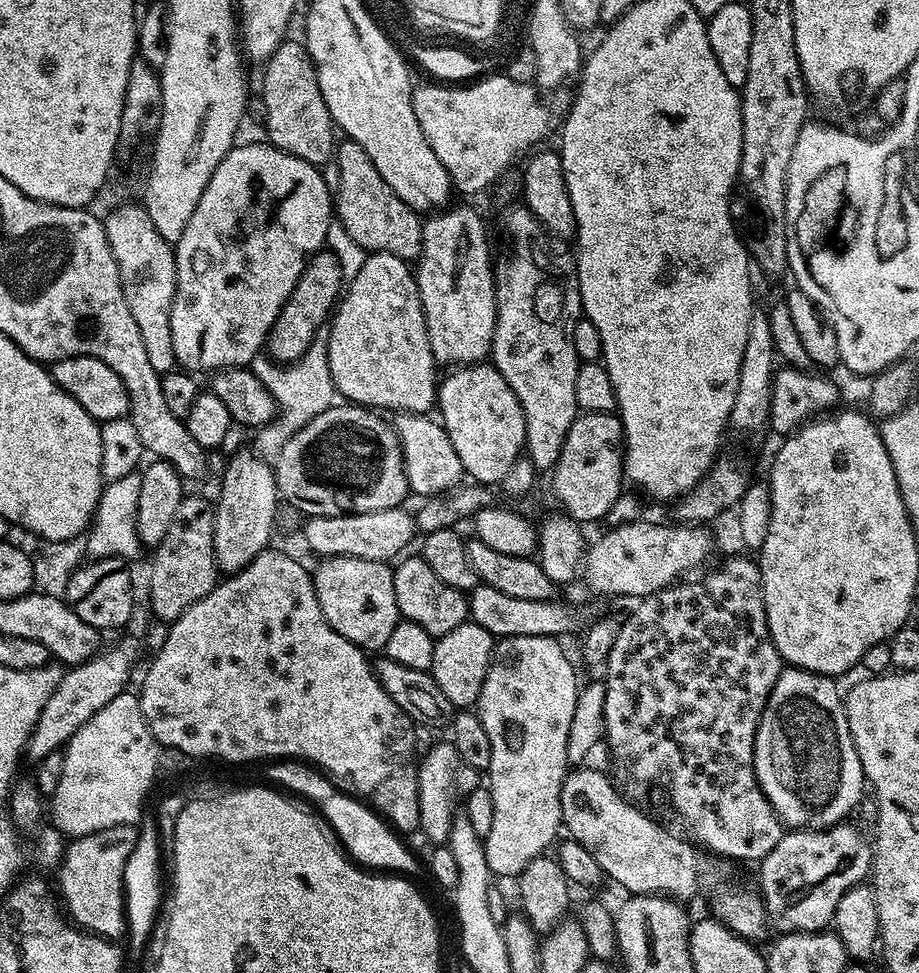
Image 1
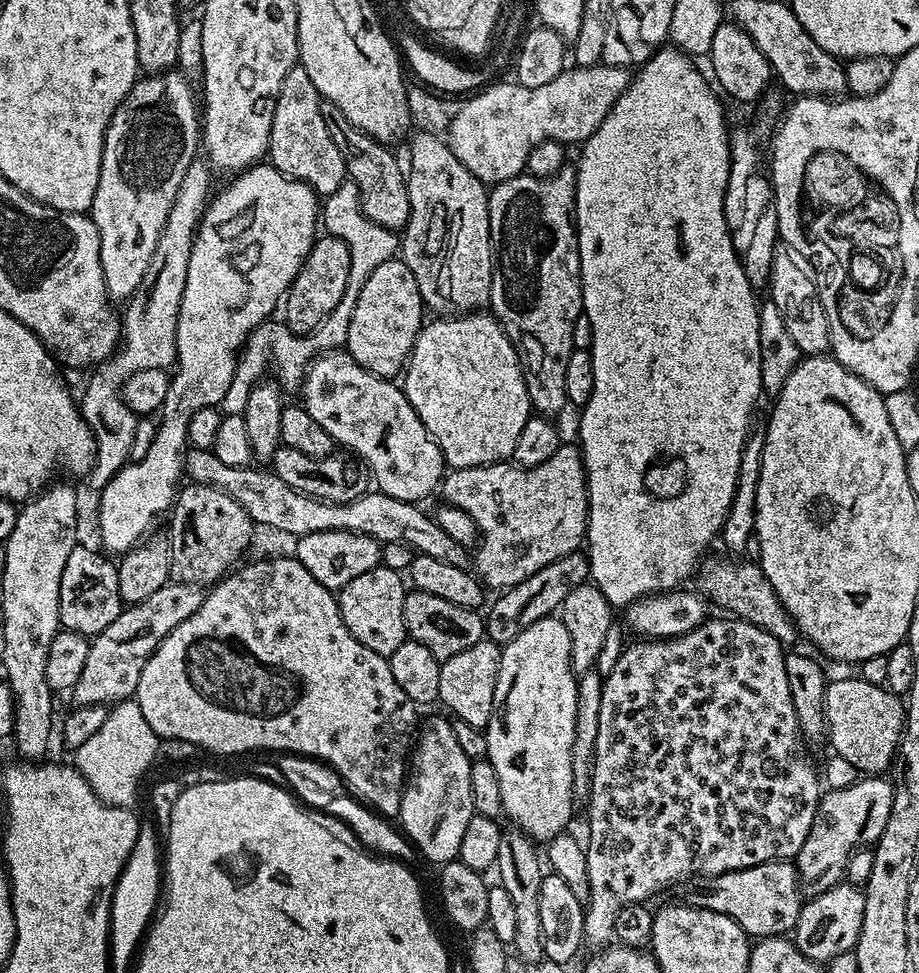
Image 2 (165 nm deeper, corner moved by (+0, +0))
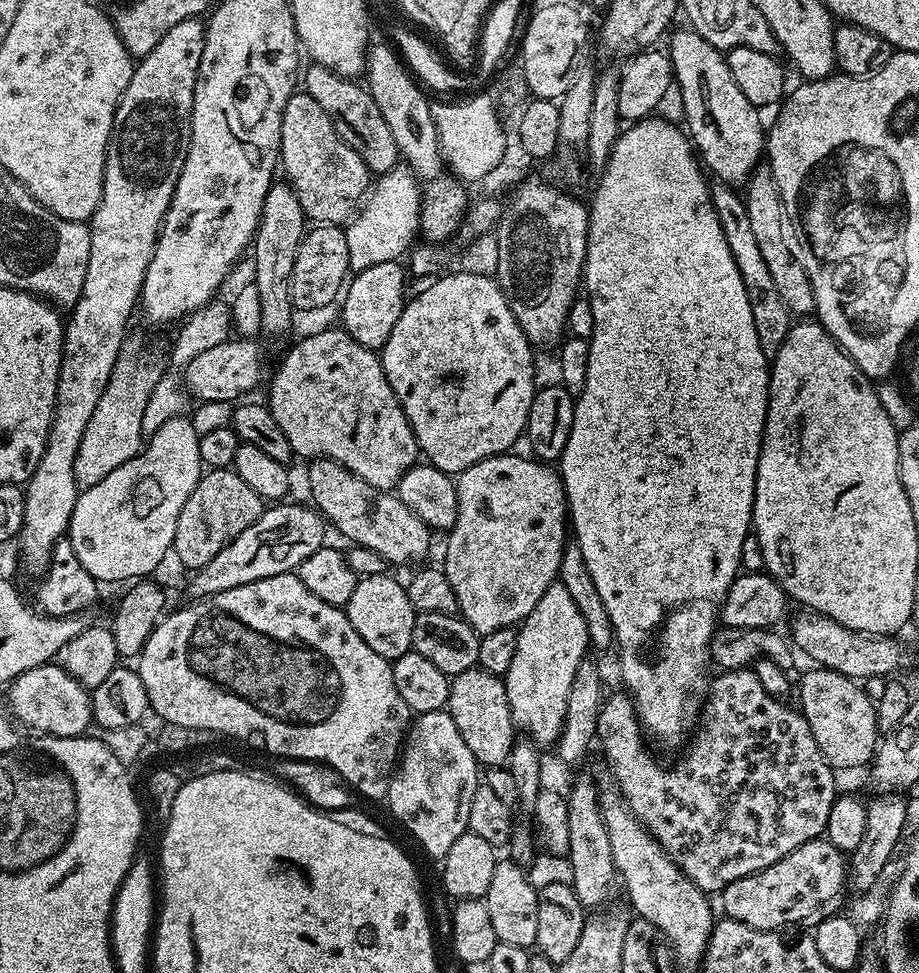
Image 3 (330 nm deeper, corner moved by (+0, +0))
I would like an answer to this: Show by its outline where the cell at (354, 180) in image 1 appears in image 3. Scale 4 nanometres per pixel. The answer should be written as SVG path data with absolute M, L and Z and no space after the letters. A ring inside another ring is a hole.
M312 62L303 69L302 88L308 93L330 118L334 130L366 162L369 173L389 172L401 163L398 142L394 142L394 134L390 134L390 126L386 126L386 118L382 118L382 110L378 110L378 102L368 93L363 83L347 76L340 76L332 68Z

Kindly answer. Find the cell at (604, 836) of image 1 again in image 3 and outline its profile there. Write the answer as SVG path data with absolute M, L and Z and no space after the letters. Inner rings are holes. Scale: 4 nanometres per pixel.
M817 838L798 846L798 850L786 854L786 858L766 866L761 872L730 882L722 893L723 915L758 930L800 926L796 924L811 916L822 921L827 916L837 915L845 907L844 887L847 889L849 884L845 853L838 851L827 838Z

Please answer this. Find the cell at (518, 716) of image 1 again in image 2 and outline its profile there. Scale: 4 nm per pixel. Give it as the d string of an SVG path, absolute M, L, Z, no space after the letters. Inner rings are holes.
M555 615L543 616L541 620L526 626L524 630L512 641L503 645L500 653L500 665L498 666L498 678L494 686L494 710L490 714L490 722L484 732L488 743L488 759L498 774L498 782L502 789L503 815L509 816L511 823L521 828L526 835L531 836L537 842L547 842L553 839L559 832L565 831L572 820L572 800L574 801L572 774L571 774L571 747L574 745L575 736L575 702L577 673L572 671L570 662L570 634L566 634L566 626Z

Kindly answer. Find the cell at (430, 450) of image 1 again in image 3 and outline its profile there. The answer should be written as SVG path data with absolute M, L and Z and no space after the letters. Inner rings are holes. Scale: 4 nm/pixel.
M336 328L298 341L285 354L280 369L272 376L266 403L297 457L336 460L358 478L370 482L370 486L395 489L396 483L417 463L416 435L386 378L381 357L373 349L354 342L348 332Z

